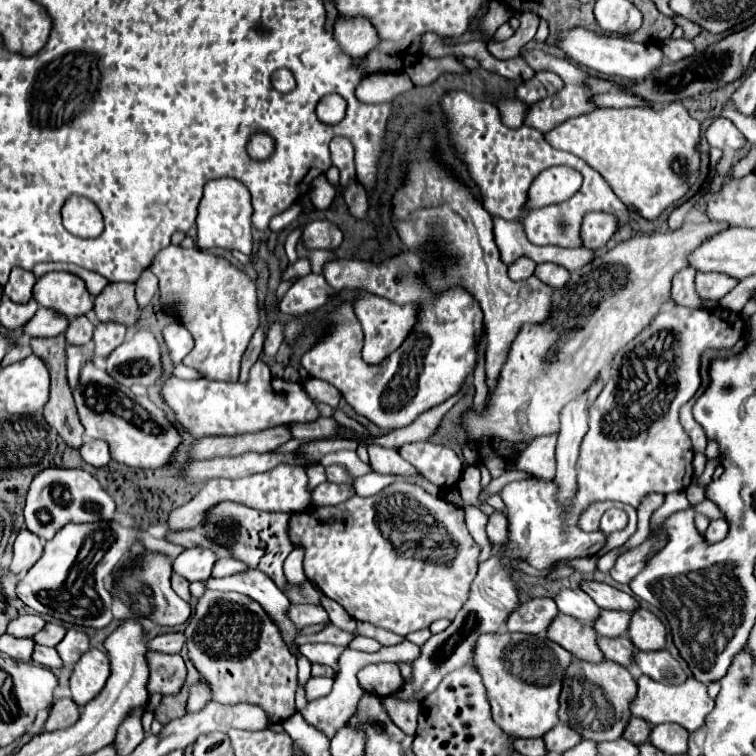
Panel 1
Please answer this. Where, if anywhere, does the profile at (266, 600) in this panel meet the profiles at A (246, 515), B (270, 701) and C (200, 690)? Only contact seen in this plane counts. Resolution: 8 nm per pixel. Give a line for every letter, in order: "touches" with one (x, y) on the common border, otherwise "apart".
A: touches (269, 577)
B: touches (244, 594)
C: apart

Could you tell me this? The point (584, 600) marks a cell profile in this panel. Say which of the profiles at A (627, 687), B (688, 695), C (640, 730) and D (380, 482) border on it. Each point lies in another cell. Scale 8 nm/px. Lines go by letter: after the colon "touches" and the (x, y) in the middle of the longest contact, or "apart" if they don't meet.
A: apart
B: apart
C: apart
D: apart

